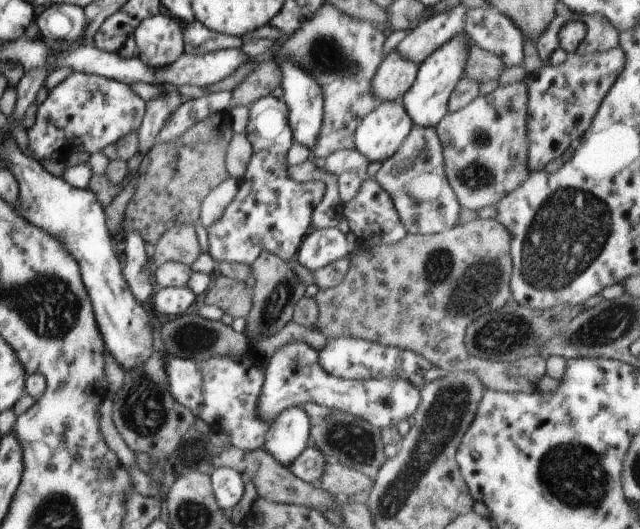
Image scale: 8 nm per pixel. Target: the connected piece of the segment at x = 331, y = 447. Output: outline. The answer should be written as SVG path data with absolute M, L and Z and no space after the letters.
M334 410L320 424L309 430L310 445L315 446L325 456L327 463L340 462L350 468L364 473L372 480L376 478L382 463L386 460L383 450L381 428L371 422L352 416L344 411Z

